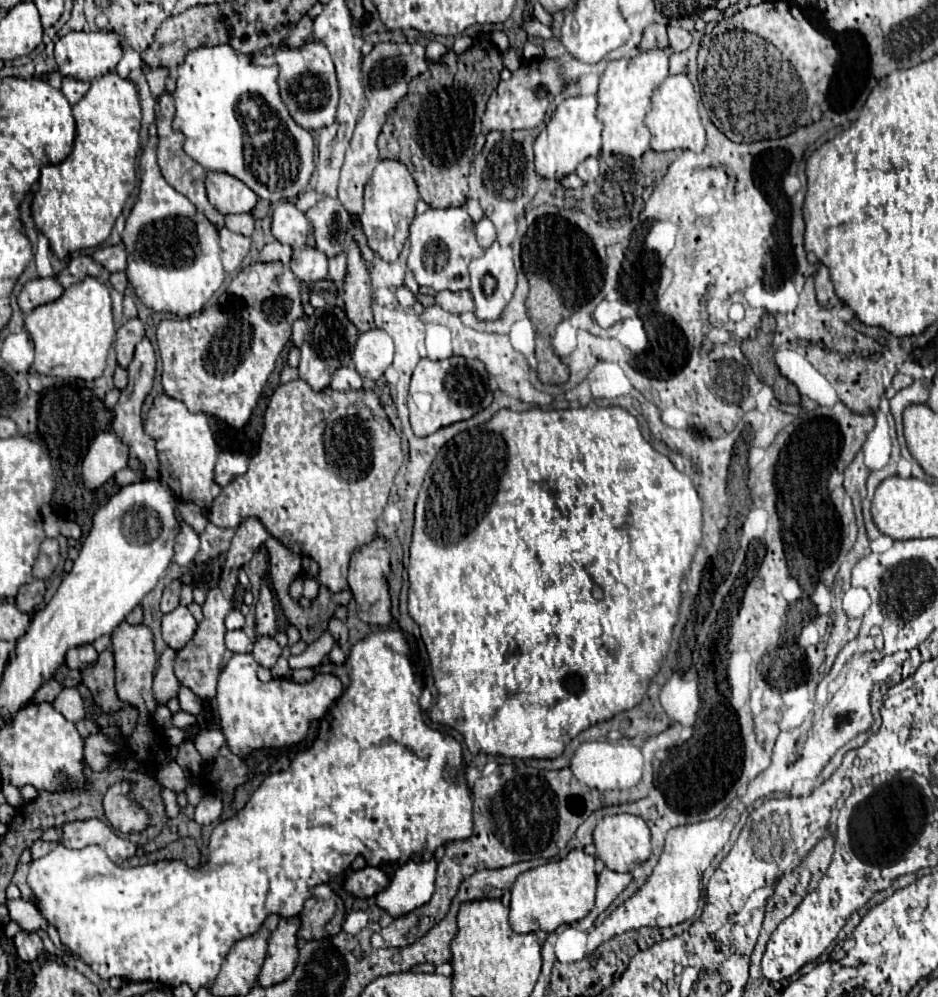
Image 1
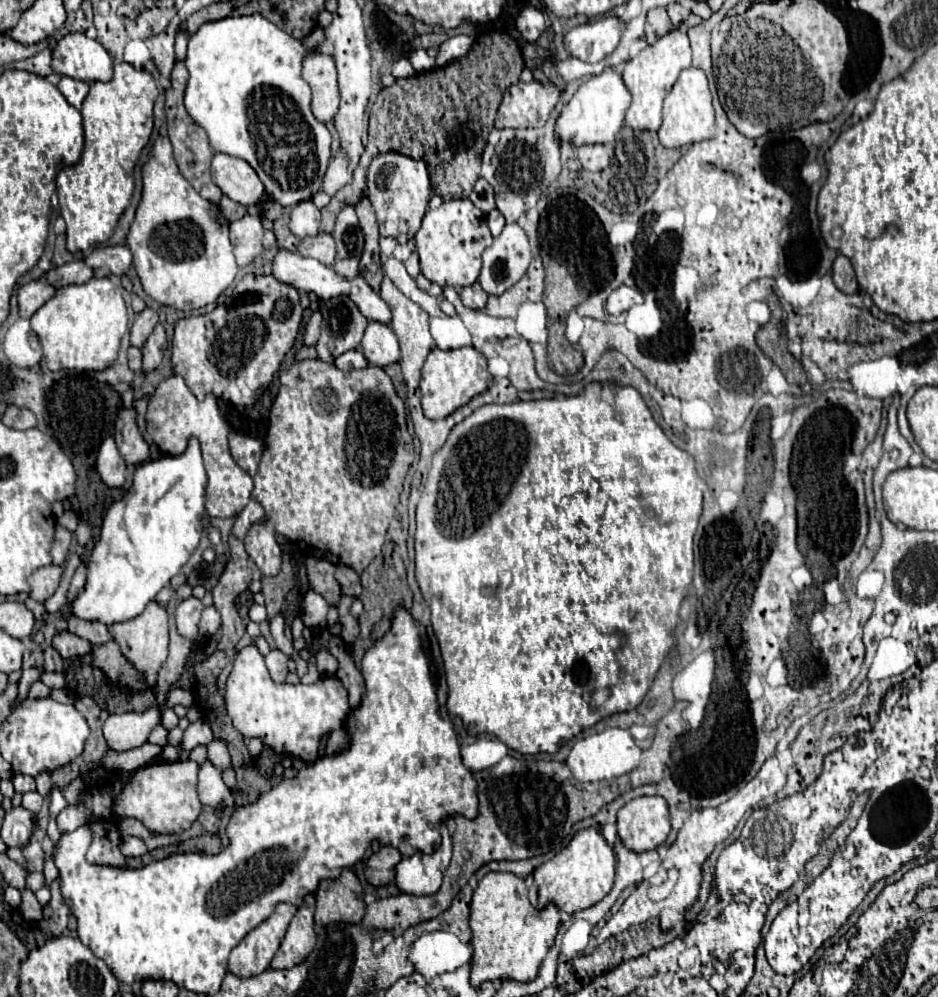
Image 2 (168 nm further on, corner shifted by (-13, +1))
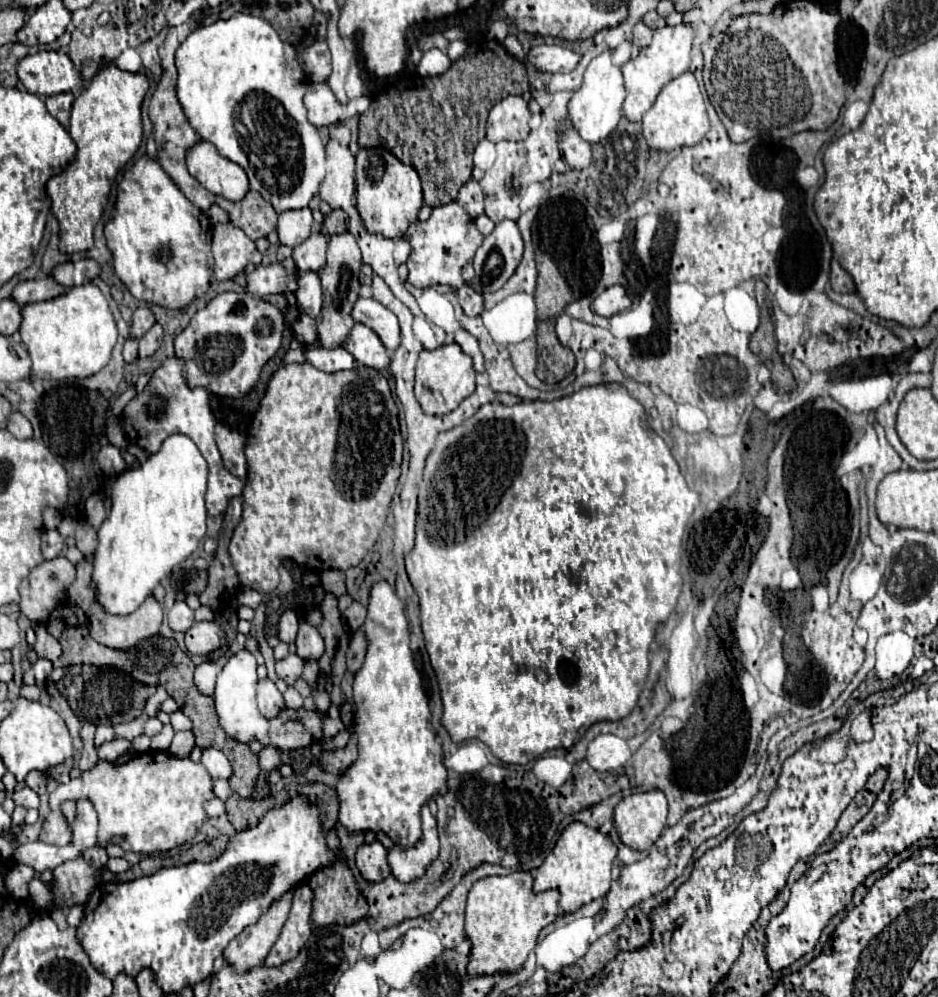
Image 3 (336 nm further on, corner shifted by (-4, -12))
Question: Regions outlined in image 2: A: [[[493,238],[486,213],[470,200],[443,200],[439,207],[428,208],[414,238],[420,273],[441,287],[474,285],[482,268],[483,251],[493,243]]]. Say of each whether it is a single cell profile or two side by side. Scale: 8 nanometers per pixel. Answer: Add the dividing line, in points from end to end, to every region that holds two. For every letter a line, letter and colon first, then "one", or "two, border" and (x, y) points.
A: one

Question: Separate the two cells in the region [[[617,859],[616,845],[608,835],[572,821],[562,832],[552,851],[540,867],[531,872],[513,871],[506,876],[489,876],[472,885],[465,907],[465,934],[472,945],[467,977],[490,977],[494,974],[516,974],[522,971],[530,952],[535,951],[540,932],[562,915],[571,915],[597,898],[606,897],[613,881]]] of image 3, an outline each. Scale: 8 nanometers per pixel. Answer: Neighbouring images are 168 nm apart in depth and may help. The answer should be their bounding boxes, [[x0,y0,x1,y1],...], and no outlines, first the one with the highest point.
[[531,821,616,915],[465,871,560,977]]

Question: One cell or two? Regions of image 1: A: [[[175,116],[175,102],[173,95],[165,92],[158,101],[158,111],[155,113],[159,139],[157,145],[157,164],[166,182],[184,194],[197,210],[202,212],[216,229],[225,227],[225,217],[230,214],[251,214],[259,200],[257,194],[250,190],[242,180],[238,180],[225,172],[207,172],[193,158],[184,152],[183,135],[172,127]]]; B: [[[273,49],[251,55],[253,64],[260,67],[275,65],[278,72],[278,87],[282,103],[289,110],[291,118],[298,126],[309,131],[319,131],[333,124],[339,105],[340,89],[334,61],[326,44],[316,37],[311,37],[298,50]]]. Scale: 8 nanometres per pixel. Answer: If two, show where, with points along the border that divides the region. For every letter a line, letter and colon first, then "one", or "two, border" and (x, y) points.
A: two, border (207, 172), (204, 180), (207, 199), (225, 216)
B: one

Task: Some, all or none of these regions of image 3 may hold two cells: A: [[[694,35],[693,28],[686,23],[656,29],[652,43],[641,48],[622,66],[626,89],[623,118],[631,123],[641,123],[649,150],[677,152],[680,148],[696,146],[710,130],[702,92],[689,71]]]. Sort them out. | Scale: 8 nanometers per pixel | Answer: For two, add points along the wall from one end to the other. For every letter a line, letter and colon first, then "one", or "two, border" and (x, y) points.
A: two, border (688, 71), (674, 77), (657, 94), (652, 105), (643, 114), (641, 123)

